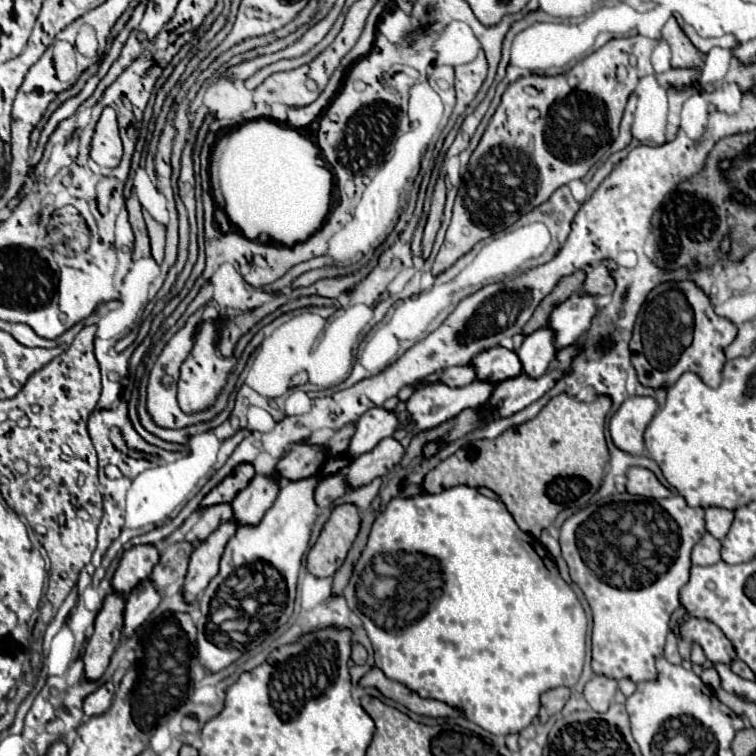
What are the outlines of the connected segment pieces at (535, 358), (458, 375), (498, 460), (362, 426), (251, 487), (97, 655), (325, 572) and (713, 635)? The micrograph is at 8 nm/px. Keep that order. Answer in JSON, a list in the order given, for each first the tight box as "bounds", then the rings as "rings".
[{"bounds":[517,325,557,377],"rings":[[[549,325],[527,335],[523,345],[517,351],[517,355],[523,363],[523,373],[527,373],[531,377],[541,377],[547,371],[551,359],[555,357],[555,351],[557,351],[555,333],[551,333]]]},{"bounds":[439,363,475,387],"rings":[[[467,363],[467,365],[445,369],[445,373],[439,379],[443,383],[447,383],[449,387],[463,387],[463,385],[469,385],[475,379],[475,367],[471,363]]]},{"bounds":[423,393,611,537],"rings":[[[561,393],[537,417],[515,425],[497,439],[477,439],[441,461],[423,479],[423,493],[441,493],[455,485],[487,487],[499,495],[517,525],[539,537],[567,507],[585,507],[597,493],[603,467],[609,461],[605,443],[605,415],[611,399],[599,395],[593,403],[579,403]]]},{"bounds":[347,407,399,457],"rings":[[[383,407],[369,409],[357,421],[357,431],[351,437],[351,443],[349,443],[349,449],[347,449],[349,455],[359,457],[359,455],[371,451],[381,439],[391,437],[395,433],[397,425],[399,425],[399,421],[397,421],[395,411],[387,411]]]},{"bounds":[233,473,279,525],"rings":[[[275,473],[255,475],[251,483],[233,499],[233,517],[239,525],[257,525],[279,493],[279,477]]]},{"bounds":[85,591,125,681],"rings":[[[111,591],[105,597],[103,609],[99,611],[95,619],[95,631],[91,639],[87,639],[85,645],[85,677],[89,681],[95,681],[103,675],[105,667],[109,665],[109,659],[121,639],[123,631],[123,605],[125,597],[119,597],[119,593]]]},{"bounds":[307,505,359,577],"rings":[[[337,505],[307,555],[307,569],[317,577],[333,575],[343,565],[345,555],[357,537],[359,523],[359,509],[355,505]]]},{"bounds":[679,617,735,663],"rings":[[[689,617],[681,629],[679,629],[679,647],[683,657],[687,659],[687,653],[691,651],[691,645],[697,643],[707,659],[711,663],[731,663],[731,659],[735,657],[735,649],[729,643],[729,639],[719,631],[719,627],[715,627],[713,623],[705,621],[705,619],[697,619],[697,617]]]}]

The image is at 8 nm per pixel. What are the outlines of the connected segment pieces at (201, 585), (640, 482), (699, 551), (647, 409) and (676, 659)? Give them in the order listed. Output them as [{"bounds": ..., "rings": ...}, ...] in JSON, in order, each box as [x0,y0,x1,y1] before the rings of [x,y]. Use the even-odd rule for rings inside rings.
[{"bounds":[185,519,239,601],"rings":[[[229,519],[227,523],[221,523],[199,547],[195,547],[185,579],[185,601],[195,601],[199,593],[205,591],[209,581],[219,573],[223,549],[227,547],[229,537],[235,535],[237,527],[239,525],[235,525],[235,519]]]},{"bounds":[627,467,671,499],"rings":[[[631,467],[627,471],[627,491],[631,495],[641,495],[641,497],[651,497],[651,499],[661,499],[661,497],[671,497],[669,489],[665,489],[657,477],[643,467]]]},{"bounds":[691,533,721,565],"rings":[[[705,533],[705,535],[701,537],[701,541],[693,547],[693,551],[691,551],[691,561],[693,561],[695,565],[713,565],[713,563],[717,563],[717,561],[721,559],[719,549],[721,549],[721,543],[719,543],[713,535]]]},{"bounds":[609,397,657,455],"rings":[[[653,397],[625,399],[609,421],[609,433],[613,443],[629,455],[643,455],[645,453],[643,431],[653,419],[655,411],[657,403]]]},{"bounds":[665,631,682,663],"rings":[[[669,631],[669,635],[667,635],[667,643],[665,643],[665,659],[667,659],[669,663],[682,663],[682,658],[679,653],[677,653],[677,641],[675,641],[673,631]]]}]

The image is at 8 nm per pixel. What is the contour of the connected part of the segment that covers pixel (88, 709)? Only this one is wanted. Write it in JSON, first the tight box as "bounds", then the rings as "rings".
{"bounds":[83,681,115,717],"rings":[[[109,681],[109,683],[101,685],[97,691],[93,691],[91,695],[87,695],[83,701],[85,715],[93,717],[93,715],[101,715],[103,711],[107,711],[113,701],[113,693],[115,693],[115,685]]]}

